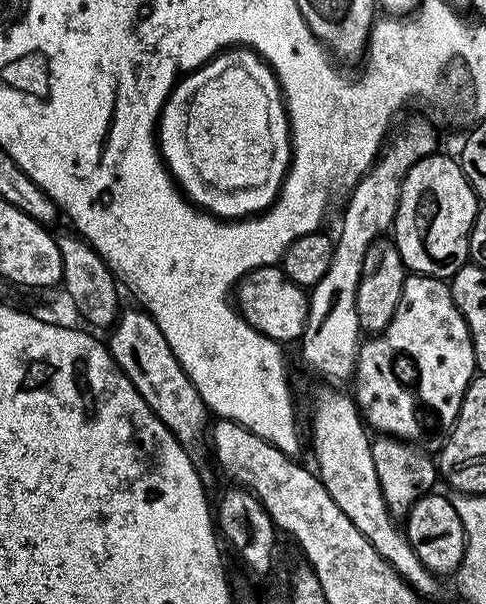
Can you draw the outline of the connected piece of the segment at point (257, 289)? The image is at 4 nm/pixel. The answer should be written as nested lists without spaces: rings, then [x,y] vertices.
[[[267,265],[263,269],[254,269],[237,286],[237,308],[244,319],[257,332],[280,343],[298,342],[302,338],[303,328],[307,322],[308,300],[304,286],[290,281],[283,274],[282,268],[273,265]]]

